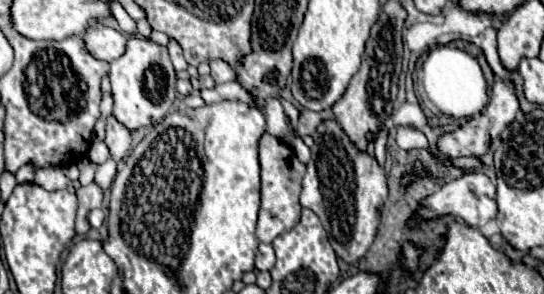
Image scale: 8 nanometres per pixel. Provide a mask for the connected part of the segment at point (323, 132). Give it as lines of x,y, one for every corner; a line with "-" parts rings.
321,122
313,134
313,146
311,146
311,160
307,164
307,172
303,178
303,190
301,190
301,204
303,208
309,208
317,214
321,220
329,242
339,258
345,262
359,260
371,246
377,226
379,226
379,206
387,198
387,174
385,168
377,164
373,156
369,156
365,150
357,150
353,146
353,140
341,130
337,122

